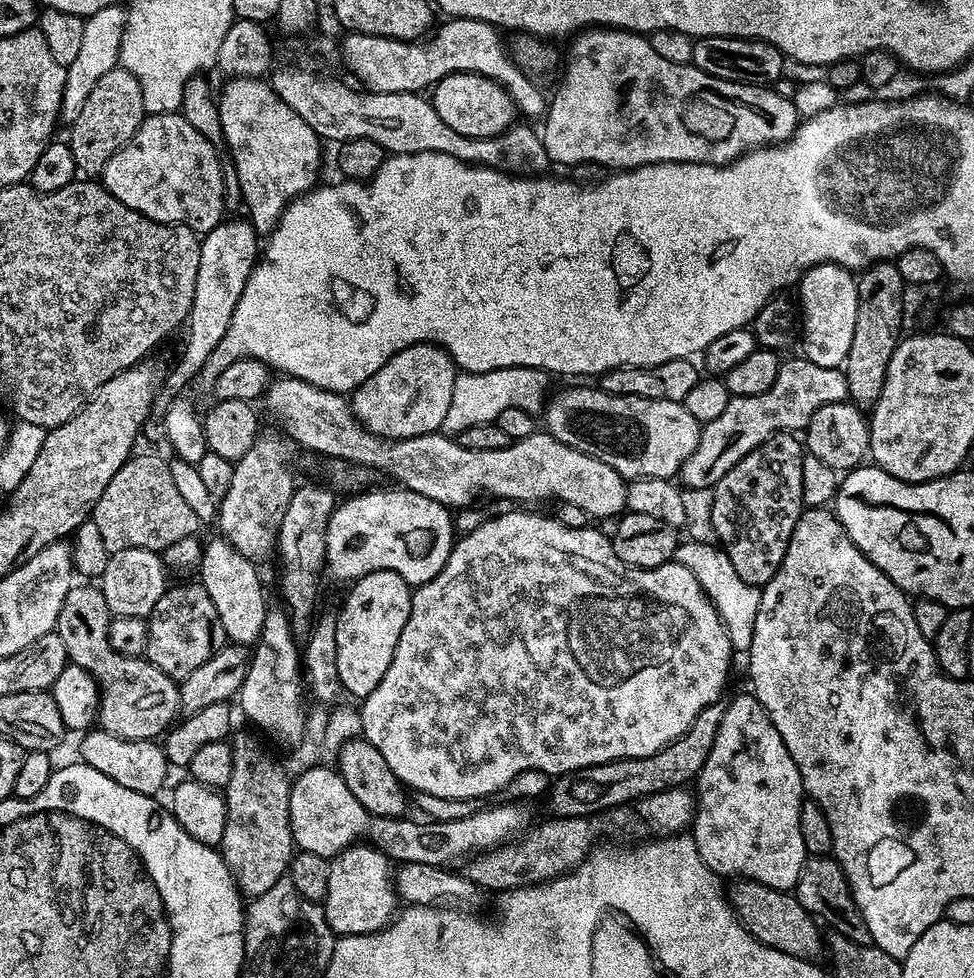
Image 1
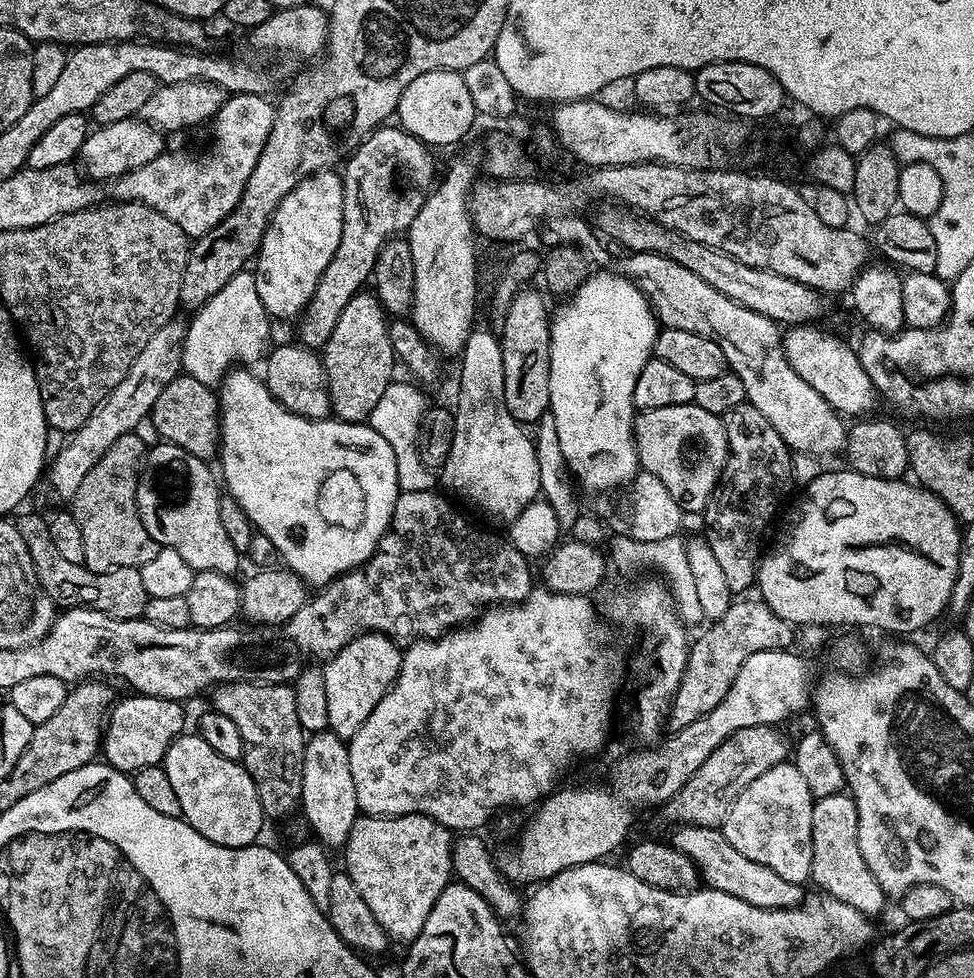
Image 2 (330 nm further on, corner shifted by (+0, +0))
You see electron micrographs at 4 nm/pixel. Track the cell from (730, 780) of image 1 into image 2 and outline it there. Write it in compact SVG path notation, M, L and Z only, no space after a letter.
M785 762L758 774L742 794L734 798L722 831L726 842L762 866L770 866L781 878L807 885L812 875L810 818L814 801L795 763Z

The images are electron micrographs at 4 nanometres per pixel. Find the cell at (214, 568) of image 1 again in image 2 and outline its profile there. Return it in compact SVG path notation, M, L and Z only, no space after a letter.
M163 442L152 444L147 449L137 482L137 512L146 534L155 544L174 550L193 573L217 572L235 577L242 553L234 550L234 542L230 542L222 526L218 515L222 488L217 473L213 469L212 473L208 467L209 461L199 460L178 446Z

